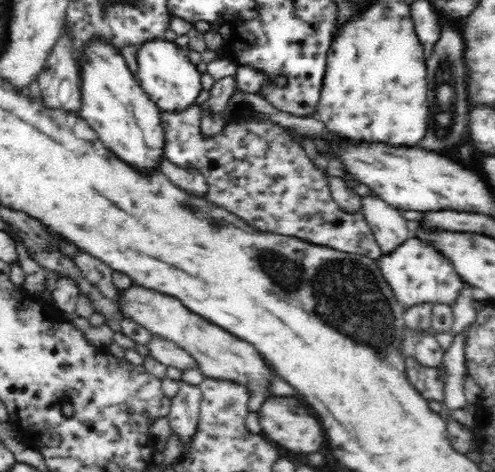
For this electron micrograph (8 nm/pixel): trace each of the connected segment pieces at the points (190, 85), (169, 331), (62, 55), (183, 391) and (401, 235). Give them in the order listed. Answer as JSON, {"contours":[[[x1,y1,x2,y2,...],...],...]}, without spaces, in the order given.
{"contours":[[[160,37,149,39,138,48,138,70,135,76,144,92,162,112,186,110,186,107,195,103,196,97,203,90,200,85,201,73,188,59,187,51,187,48,179,47,175,42,160,40]],[[132,282,124,289,118,288,115,304,124,317,144,326,158,337,168,339,180,348,186,349,206,377,220,379,227,384,236,382,246,386,247,389,253,388,246,404,248,411,257,412,264,400,270,397,268,388,274,376,272,370,260,358,256,358,256,350,252,350,248,342,232,338,232,334,228,334,221,326,215,326,204,317,192,312,178,298]],[[71,27,62,30,45,65,37,76,41,97,46,107,80,114,81,90,78,64,72,53]],[[181,381,178,394,171,400,167,418,172,433,177,435,184,444,195,433,202,401,201,388,198,385]],[[377,195,361,196,361,211,373,230,382,256,394,252,402,241,415,236,410,221,404,219,400,210]]]}

